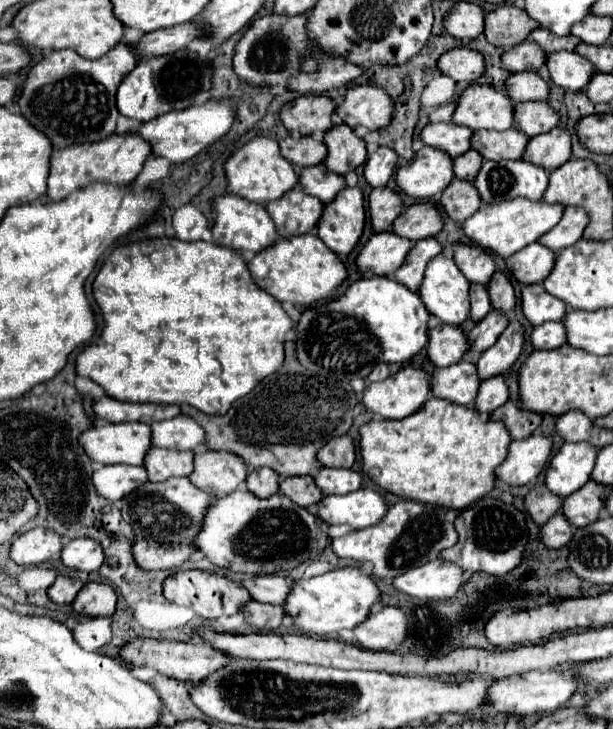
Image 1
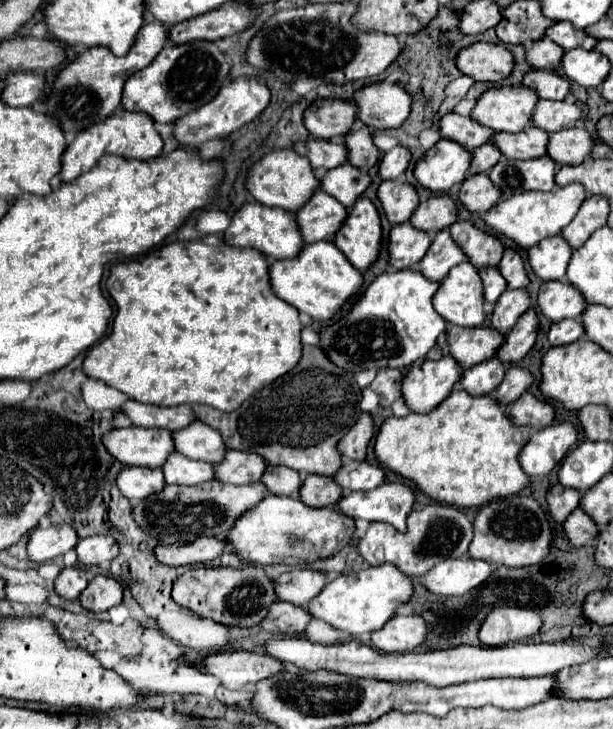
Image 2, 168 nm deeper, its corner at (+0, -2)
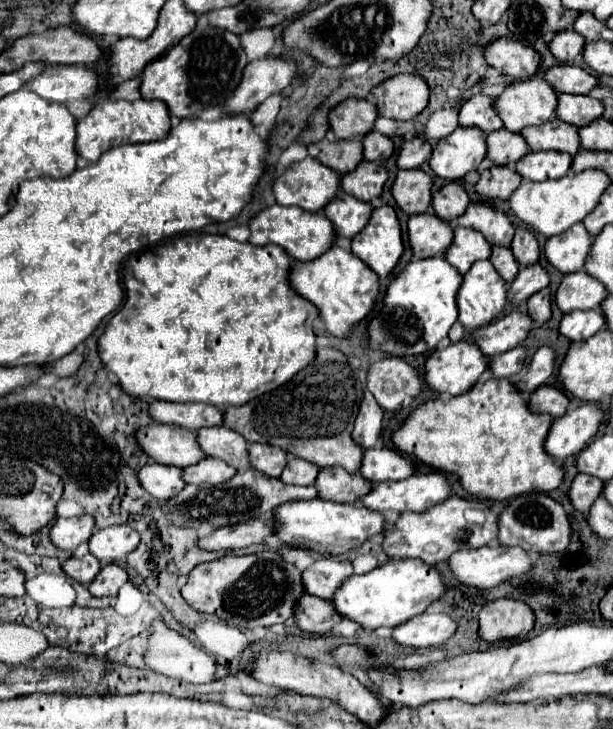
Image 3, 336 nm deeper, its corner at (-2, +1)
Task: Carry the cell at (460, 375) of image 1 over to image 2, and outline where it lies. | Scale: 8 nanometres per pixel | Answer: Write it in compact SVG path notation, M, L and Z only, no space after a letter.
M491 358L465 370L459 384L469 394L495 394L503 376L505 376L505 364L499 358Z

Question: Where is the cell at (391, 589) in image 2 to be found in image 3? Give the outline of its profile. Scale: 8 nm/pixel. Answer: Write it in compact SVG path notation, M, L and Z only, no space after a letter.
M389 559L385 565L375 567L365 575L353 575L333 595L333 607L341 617L357 621L363 629L395 627L403 621L419 615L445 593L445 583L435 567L425 565L419 559Z

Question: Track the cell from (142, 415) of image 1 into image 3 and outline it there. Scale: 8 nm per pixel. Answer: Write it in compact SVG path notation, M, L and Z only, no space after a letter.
M151 401L149 413L155 423L173 423L189 431L201 427L213 427L223 423L223 411L207 403L169 403L169 401Z

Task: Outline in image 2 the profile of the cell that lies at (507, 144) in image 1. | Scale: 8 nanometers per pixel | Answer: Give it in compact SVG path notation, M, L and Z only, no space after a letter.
M531 124L523 132L517 132L517 134L497 132L491 142L499 146L499 150L503 152L505 158L531 160L531 158L547 156L549 132L545 132L545 130Z

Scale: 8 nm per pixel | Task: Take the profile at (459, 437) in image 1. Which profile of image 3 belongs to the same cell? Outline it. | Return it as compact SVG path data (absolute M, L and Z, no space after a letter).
M489 379L485 383L473 385L467 393L449 397L449 403L441 399L427 401L413 409L413 413L405 419L405 423L393 433L391 441L397 451L403 455L415 457L417 461L447 473L455 475L461 487L475 495L481 501L505 501L523 493L533 491L553 491L563 481L563 467L557 467L555 461L545 453L543 441L551 427L553 417L543 413L531 413L527 401L519 395L519 391L507 379Z

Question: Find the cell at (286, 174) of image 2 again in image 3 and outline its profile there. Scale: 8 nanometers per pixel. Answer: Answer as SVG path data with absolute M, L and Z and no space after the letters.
M305 157L303 161L289 165L273 181L273 193L281 205L295 205L317 213L337 195L339 179L339 173L313 157Z

